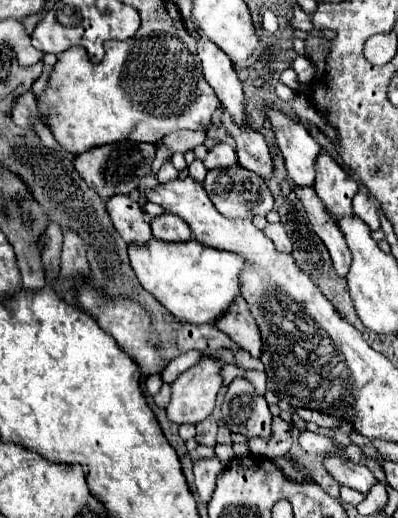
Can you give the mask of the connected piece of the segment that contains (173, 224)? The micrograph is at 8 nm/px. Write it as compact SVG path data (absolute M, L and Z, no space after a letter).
M165 212L163 216L153 218L151 228L153 228L153 236L157 240L163 240L163 242L187 242L187 240L191 240L191 230L189 230L187 222L175 214Z

